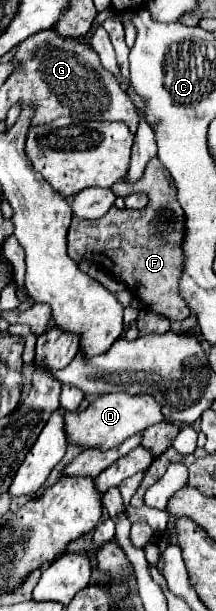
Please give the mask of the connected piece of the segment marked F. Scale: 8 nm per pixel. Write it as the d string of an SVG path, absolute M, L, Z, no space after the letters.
M150 159L146 171L138 183L120 181L112 187L116 195L126 195L126 191L142 191L148 195L148 205L140 211L122 211L112 207L104 217L96 221L84 221L74 217L68 231L68 255L80 263L90 259L104 265L108 273L124 281L134 297L144 305L144 309L168 317L170 321L182 321L190 315L186 301L180 297L180 275L184 269L184 227L186 215L176 197L176 185L168 169L158 161Z

